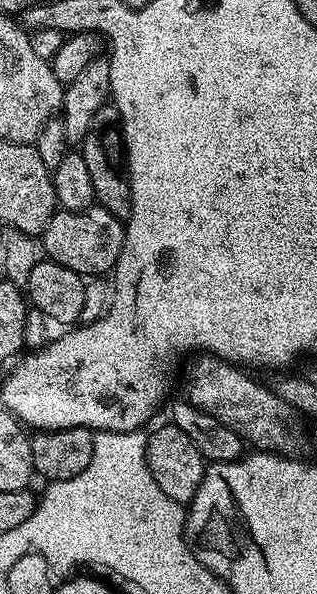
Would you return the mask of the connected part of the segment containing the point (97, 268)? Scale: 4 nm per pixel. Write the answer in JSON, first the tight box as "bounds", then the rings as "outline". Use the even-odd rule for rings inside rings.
{"bounds":[41,206,124,278],"outline":[[[92,206],[83,212],[57,210],[43,231],[41,252],[46,259],[61,266],[69,266],[69,270],[84,278],[106,277],[114,269],[121,254],[124,231],[124,221],[113,218],[107,208]]]}

